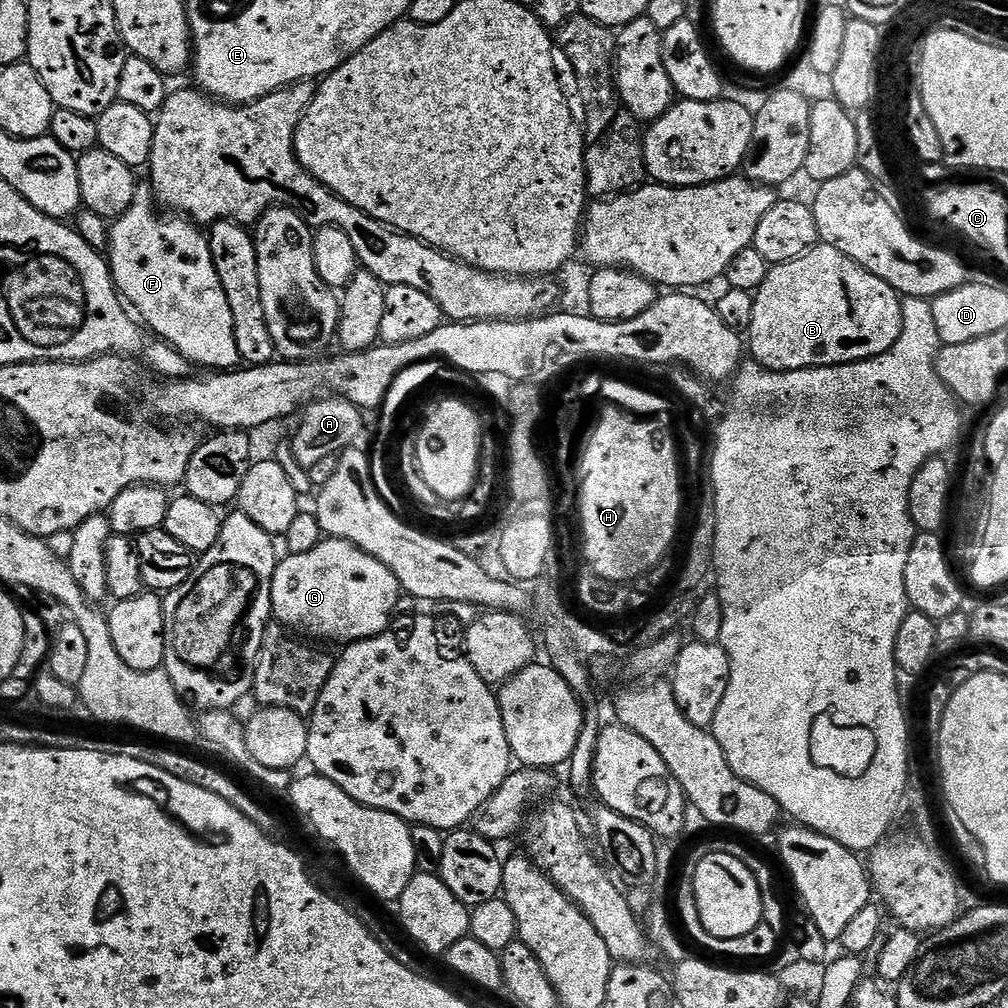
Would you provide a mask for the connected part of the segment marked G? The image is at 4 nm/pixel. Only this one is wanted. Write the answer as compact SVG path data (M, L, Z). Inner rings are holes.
M335 538L321 539L312 550L285 557L277 563L272 579L275 623L313 641L333 640L339 646L388 631L402 589L396 575L378 558L348 540Z

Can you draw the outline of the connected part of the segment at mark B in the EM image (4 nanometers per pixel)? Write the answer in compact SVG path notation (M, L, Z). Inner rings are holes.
M821 242L796 260L769 267L767 278L754 293L754 318L750 318L750 326L746 329L746 344L747 347L748 344L752 347L751 359L771 372L793 372L803 368L832 368L836 364L853 364L859 360L869 360L878 354L886 354L886 350L890 350L890 346L894 346L894 342L898 342L898 338L902 334L903 309L904 302L900 293L890 287L885 280L870 274L870 270L866 270L834 246Z

